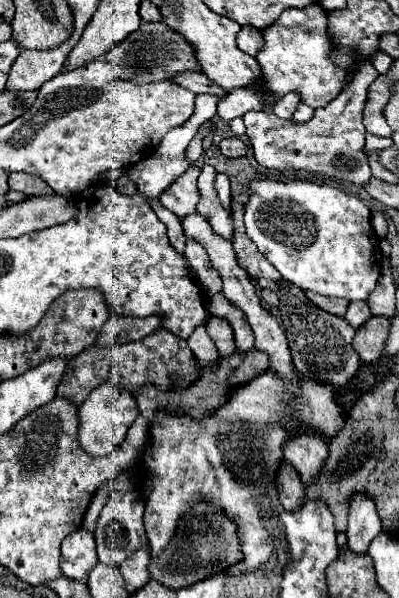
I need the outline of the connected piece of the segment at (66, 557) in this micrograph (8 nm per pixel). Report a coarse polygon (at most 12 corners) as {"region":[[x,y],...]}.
{"region":[[89,530],[71,532],[61,544],[63,576],[87,582],[97,564]]}

